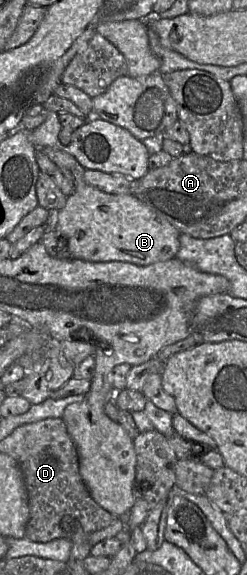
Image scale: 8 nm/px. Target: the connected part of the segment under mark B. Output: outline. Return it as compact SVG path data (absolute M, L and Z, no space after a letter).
M82 168L82 173L78 175L73 175L74 179L74 190L71 195L68 196L65 206L57 211L51 212L54 217L54 229L65 239L68 250L71 253L71 256L75 259L81 259L90 262L111 262L111 261L122 261L136 264L139 266L147 266L157 262L163 262L176 258L176 255L180 249L180 231L169 223L166 219L160 217L156 214L150 207L145 205L139 198L134 194L109 194L100 189L87 184L84 181L84 172L86 169Z

